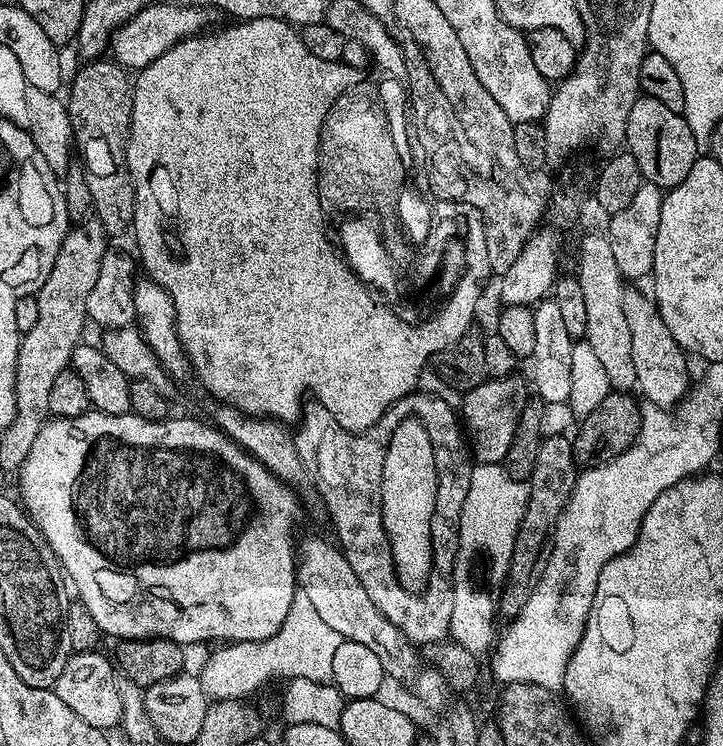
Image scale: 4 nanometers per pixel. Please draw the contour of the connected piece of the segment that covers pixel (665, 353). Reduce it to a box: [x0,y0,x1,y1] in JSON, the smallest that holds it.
[622,287,690,409]

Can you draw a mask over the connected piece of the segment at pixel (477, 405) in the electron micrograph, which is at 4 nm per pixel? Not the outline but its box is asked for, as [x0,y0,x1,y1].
[460,376,527,463]

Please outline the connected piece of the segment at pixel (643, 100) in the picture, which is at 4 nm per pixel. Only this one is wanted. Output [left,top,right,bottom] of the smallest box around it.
[624,95,698,190]

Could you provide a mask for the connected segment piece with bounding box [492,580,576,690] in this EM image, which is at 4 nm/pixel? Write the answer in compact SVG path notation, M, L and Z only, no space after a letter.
M541 581L500 636L500 645L492 656L492 672L504 684L537 684L553 690L564 687L566 666L576 644L566 634L562 636L556 626L556 596L548 590L547 582Z

